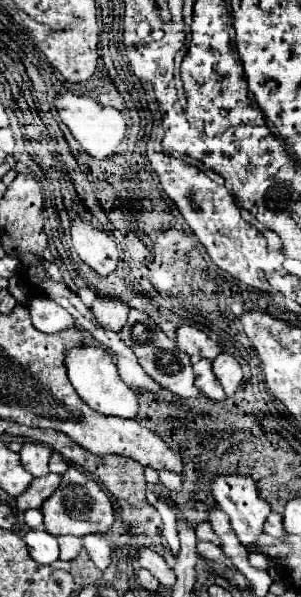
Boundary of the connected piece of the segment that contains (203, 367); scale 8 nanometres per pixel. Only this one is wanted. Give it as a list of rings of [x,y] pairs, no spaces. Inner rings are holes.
[[[197,360],[193,364],[195,370],[195,386],[213,400],[223,400],[225,392],[221,384],[217,384],[217,376],[213,376],[213,362],[211,360]]]

